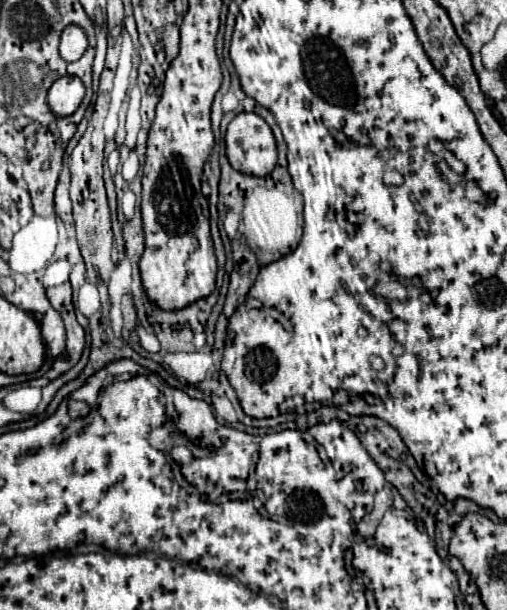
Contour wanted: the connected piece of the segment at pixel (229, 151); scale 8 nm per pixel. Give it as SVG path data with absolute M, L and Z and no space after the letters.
M238 113L230 121L230 125L228 125L228 133L226 133L226 155L228 155L230 165L236 171L240 171L240 173L254 175L254 177L266 177L266 175L270 175L270 171L276 167L276 161L278 161L276 139L272 135L272 129L256 113Z

